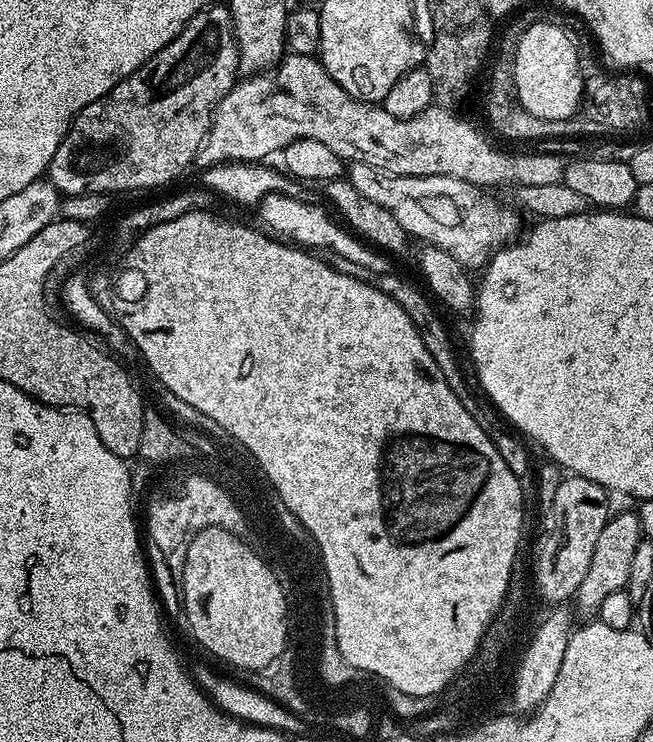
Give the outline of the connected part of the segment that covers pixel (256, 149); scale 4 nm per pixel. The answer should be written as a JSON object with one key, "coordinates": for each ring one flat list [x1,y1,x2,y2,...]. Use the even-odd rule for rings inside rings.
{"coordinates":[[288,54,274,68,267,72,253,72,237,79,232,89,216,103,212,114,212,127,208,129,202,146,196,152,194,161,197,169,203,170,215,164,229,162,264,162,275,154,283,153,284,147,295,140,317,140,322,146,330,146,345,162,369,164,383,172,399,176,449,176,462,178,481,188,491,189,491,184,512,184,511,186,550,186,564,178,565,157,542,154,525,150,515,156,495,148,472,124,467,124,455,111,439,106,427,108,414,118,396,118,380,104,367,104,342,90,334,78,324,69,316,56]]}

